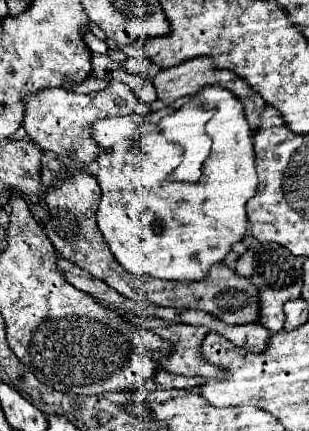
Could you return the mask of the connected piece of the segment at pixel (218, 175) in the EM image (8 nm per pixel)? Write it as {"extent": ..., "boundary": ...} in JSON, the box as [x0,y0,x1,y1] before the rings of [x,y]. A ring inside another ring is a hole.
{"extent":[91,93,257,281],"boundary":[[[233,93],[219,97],[219,109],[207,123],[213,149],[197,183],[165,179],[181,163],[181,147],[165,139],[150,142],[143,121],[143,117],[127,115],[93,123],[91,137],[101,149],[95,179],[103,193],[97,209],[97,227],[125,271],[167,281],[201,281],[215,263],[225,259],[233,243],[243,239],[247,231],[245,205],[257,191],[253,135],[251,131],[245,133],[243,107]],[[113,139],[125,139],[125,143],[113,143]],[[155,143],[159,143],[157,155]]]}

